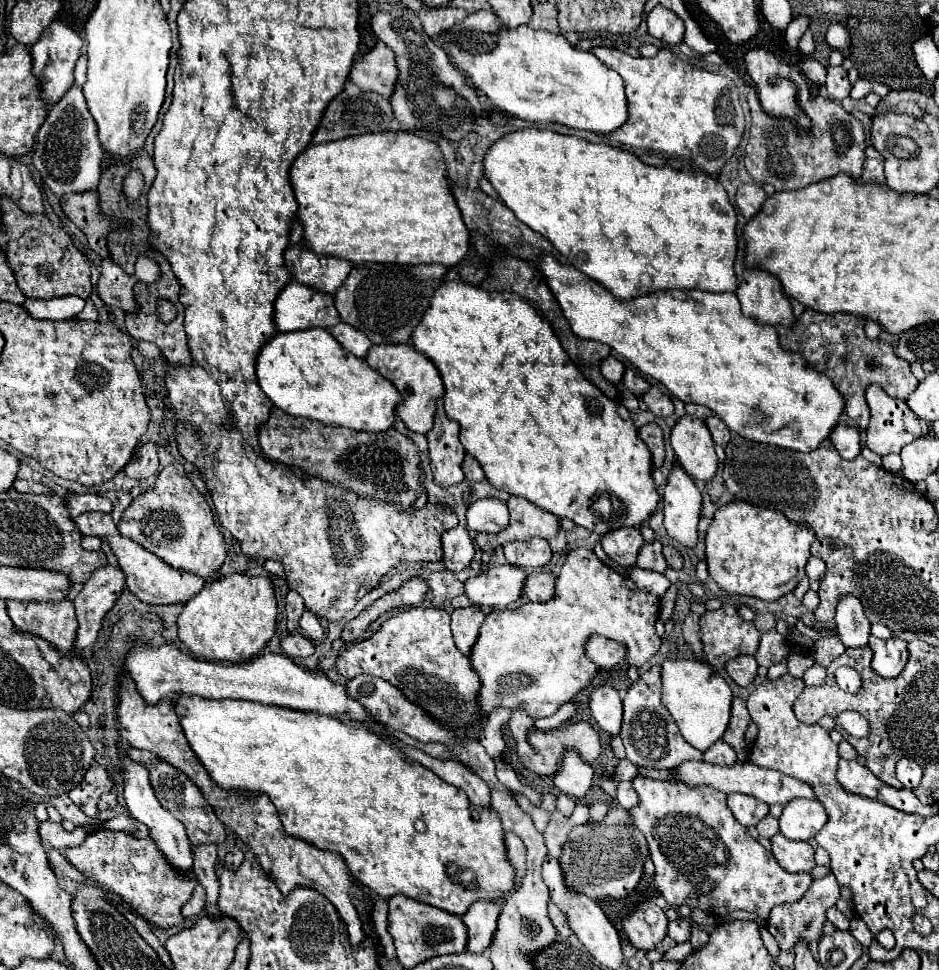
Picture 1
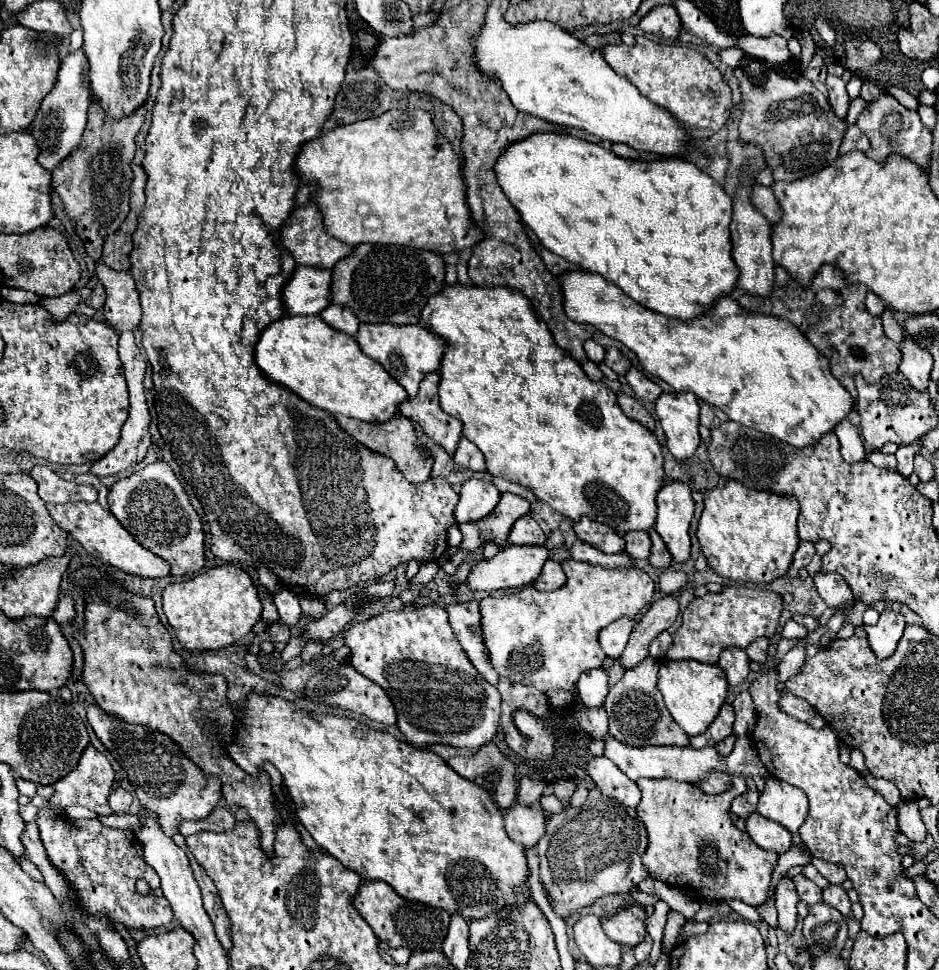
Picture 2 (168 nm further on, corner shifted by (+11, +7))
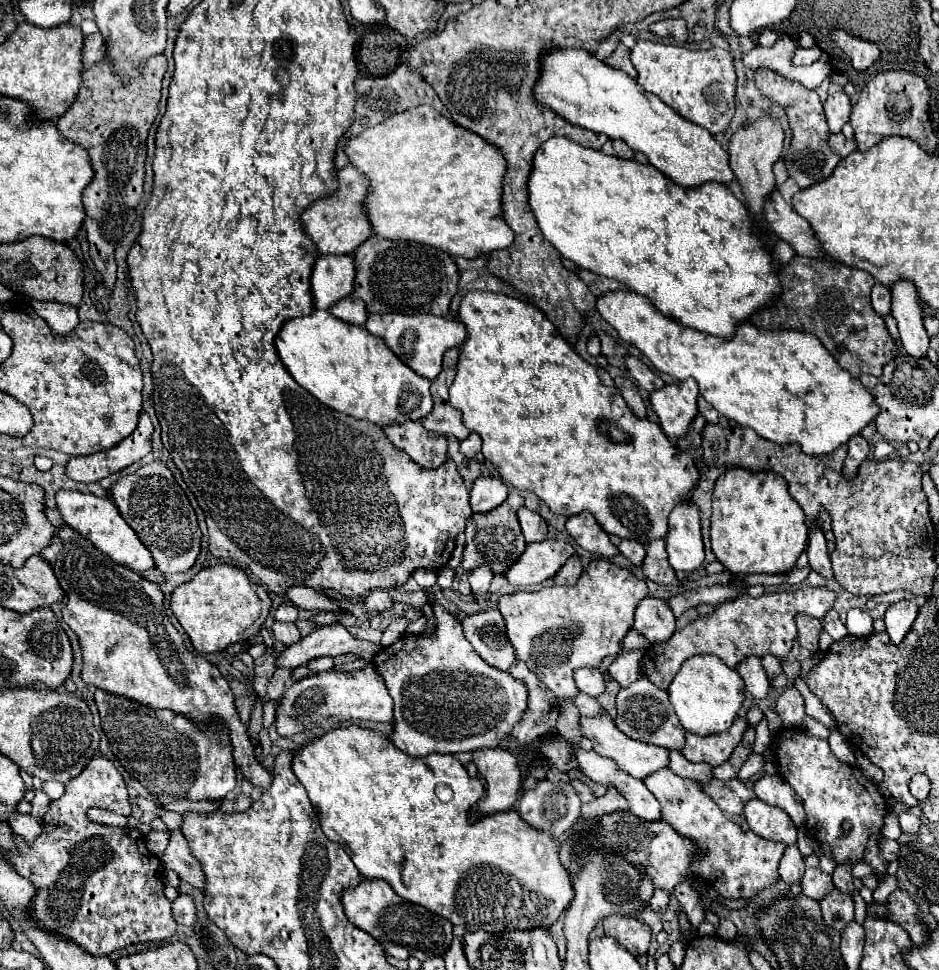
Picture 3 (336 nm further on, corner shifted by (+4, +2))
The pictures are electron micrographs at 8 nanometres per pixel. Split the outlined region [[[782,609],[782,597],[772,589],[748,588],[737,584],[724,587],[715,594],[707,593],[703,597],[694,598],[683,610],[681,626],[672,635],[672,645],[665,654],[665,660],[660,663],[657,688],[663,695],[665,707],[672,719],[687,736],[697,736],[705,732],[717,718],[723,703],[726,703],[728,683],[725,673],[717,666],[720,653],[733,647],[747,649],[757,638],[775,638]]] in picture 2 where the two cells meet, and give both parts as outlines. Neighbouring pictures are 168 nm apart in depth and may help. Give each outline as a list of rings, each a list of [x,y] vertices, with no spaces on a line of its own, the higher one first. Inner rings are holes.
[[[741,584],[694,598],[682,612],[681,626],[672,635],[673,642],[664,661],[693,659],[717,665],[720,653],[725,649],[747,649],[757,638],[775,638],[782,609],[783,601],[779,593],[772,589],[748,588]]]
[[[693,659],[662,661],[658,670],[657,688],[663,695],[665,707],[672,719],[689,737],[697,736],[709,728],[728,696],[728,683],[721,668]]]

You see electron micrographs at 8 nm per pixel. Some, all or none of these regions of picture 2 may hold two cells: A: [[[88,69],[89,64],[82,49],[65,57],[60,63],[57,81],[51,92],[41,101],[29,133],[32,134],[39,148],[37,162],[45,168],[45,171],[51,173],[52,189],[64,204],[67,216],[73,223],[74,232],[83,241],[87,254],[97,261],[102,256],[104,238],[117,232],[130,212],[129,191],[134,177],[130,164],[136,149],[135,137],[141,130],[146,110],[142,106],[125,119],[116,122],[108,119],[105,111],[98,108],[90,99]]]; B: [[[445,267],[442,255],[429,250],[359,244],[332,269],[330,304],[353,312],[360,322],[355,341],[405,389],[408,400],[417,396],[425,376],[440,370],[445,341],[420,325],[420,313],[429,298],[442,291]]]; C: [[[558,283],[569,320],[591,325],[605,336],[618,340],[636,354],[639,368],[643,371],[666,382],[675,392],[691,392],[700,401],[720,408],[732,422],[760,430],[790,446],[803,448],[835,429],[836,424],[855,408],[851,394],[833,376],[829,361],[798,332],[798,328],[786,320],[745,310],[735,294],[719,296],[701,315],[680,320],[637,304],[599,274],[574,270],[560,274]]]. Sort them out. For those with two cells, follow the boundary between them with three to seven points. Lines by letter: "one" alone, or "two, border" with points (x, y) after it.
A: two, border (91, 102), (87, 110), (87, 122), (84, 126), (79, 146), (51, 173)
B: two, border (360, 323), (390, 323), (419, 324)
C: one

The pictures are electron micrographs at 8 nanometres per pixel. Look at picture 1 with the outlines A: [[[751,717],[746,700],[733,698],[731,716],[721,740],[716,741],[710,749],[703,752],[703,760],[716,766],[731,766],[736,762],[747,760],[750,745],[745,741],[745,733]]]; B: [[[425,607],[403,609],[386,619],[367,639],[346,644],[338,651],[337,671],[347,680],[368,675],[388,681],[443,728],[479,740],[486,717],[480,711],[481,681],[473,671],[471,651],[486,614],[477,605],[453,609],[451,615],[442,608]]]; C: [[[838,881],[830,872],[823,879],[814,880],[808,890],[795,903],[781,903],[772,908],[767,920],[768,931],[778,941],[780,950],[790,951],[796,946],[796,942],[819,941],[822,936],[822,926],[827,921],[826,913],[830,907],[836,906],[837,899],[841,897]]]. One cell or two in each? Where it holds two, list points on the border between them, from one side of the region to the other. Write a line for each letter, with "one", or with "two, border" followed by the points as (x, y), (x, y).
A: two, border (721, 740), (725, 741), (736, 752), (738, 760)
B: two, border (451, 615), (450, 629), (454, 644), (462, 653), (470, 658)
C: one

